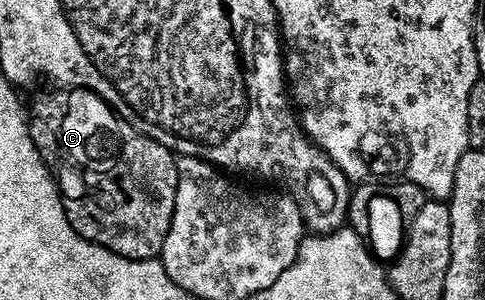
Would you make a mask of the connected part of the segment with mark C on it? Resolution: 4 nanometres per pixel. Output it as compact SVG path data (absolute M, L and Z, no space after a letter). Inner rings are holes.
M74 88L71 90L52 90L56 92L44 92L36 101L30 104L30 127L32 129L32 141L36 143L36 148L40 156L47 164L49 172L52 173L56 187L59 188L61 197L64 201L64 210L68 214L70 226L82 238L90 242L100 244L112 252L118 253L119 256L125 256L131 260L155 260L160 255L162 246L166 242L166 234L172 225L172 215L174 214L174 198L176 197L176 187L178 186L178 160L172 149L159 144L157 140L152 140L148 136L143 136L138 129L131 124L124 123L110 105L98 95L85 88Z

